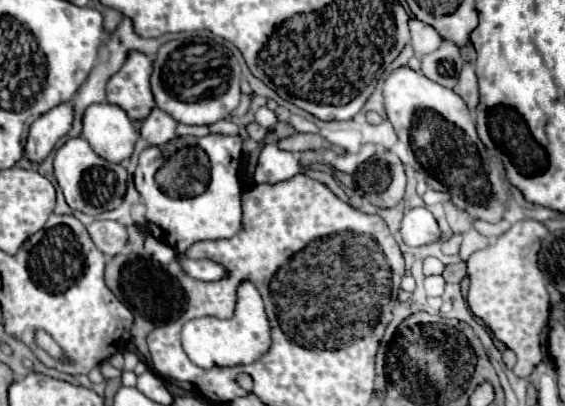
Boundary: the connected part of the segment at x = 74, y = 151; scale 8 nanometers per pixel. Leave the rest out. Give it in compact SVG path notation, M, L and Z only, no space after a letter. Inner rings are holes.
M70 138L56 150L54 174L68 206L84 214L102 214L114 210L122 204L126 194L126 168L100 158L84 138Z

